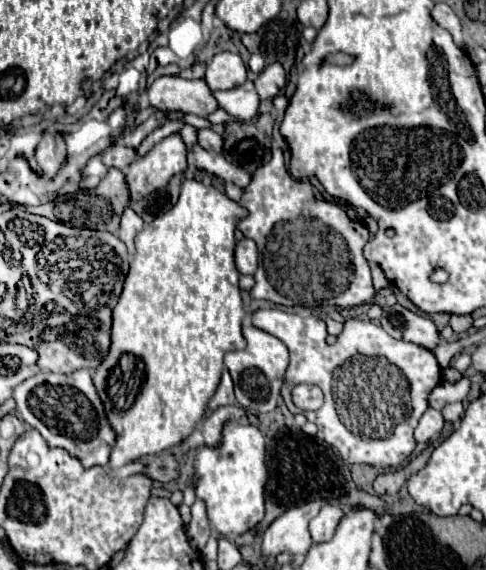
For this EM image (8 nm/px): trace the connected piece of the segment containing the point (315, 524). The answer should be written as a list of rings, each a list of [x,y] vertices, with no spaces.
[[[324,505],[320,513],[310,521],[310,535],[314,543],[324,543],[334,537],[334,531],[344,517],[344,511],[336,505]]]

